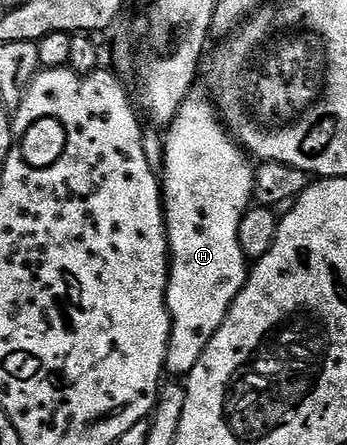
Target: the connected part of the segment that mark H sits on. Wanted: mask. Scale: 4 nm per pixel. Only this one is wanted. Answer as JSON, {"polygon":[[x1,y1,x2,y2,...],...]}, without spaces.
{"polygon":[[196,95,189,96,188,100,182,103,176,118,166,126,163,138,162,200,170,258,166,296,168,314,172,320,164,364,169,374,187,375,206,351,218,327,222,327,222,323,228,317,228,309,248,282,250,261,244,256,240,246,238,227,254,201,254,165,235,136,226,131,226,125,215,104,211,100,203,101]]}

